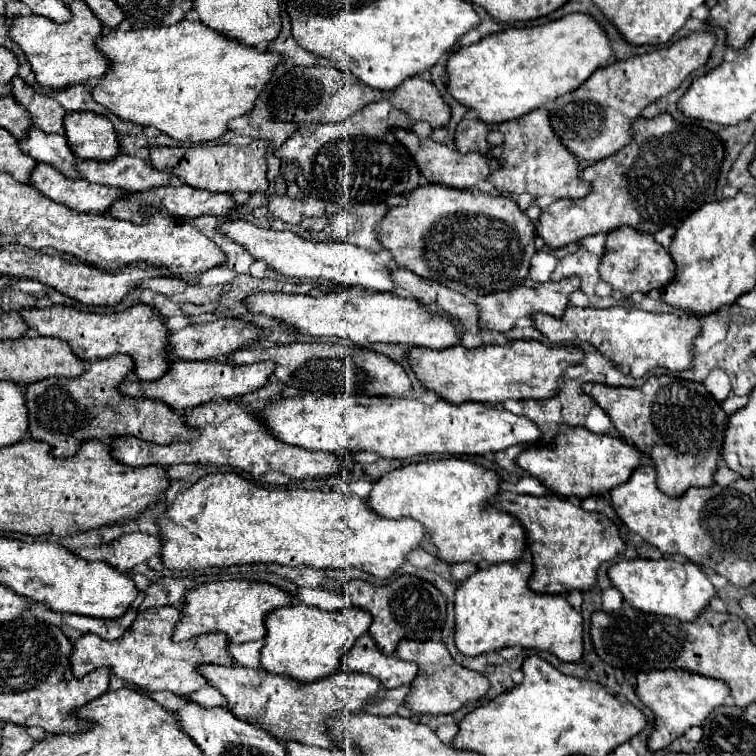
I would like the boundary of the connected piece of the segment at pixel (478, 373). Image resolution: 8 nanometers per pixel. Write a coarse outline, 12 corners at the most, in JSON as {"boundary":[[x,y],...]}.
{"boundary":[[576,346],[410,348],[450,404],[558,394]]}

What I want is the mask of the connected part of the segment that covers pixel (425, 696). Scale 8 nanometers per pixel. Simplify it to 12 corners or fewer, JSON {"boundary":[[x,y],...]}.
{"boundary":[[400,640],[396,656],[418,664],[404,706],[452,714],[488,690],[442,642]]}

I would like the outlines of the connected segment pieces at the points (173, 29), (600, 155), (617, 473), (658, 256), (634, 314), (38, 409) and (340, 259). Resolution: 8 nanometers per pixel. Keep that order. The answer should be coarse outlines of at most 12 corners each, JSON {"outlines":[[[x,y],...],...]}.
{"outlines":[[[188,20],[108,30],[94,102],[192,144],[280,60]],[[714,34],[598,68],[546,104],[582,164],[706,64]],[[564,428],[516,466],[582,500],[648,458],[622,438]],[[650,234],[606,236],[600,278],[630,296],[666,286],[676,266]],[[632,306],[532,316],[552,344],[590,342],[632,378],[690,368],[696,316]],[[130,356],[26,386],[28,432],[58,458],[82,440],[198,436],[166,404],[128,398]],[[248,220],[218,230],[272,270],[392,292],[374,252]]]}

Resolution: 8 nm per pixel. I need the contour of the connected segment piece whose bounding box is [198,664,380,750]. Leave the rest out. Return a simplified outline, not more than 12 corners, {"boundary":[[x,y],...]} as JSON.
{"boundary":[[200,664],[236,718],[330,750],[324,720],[380,688],[336,670],[292,684],[264,668]]}

